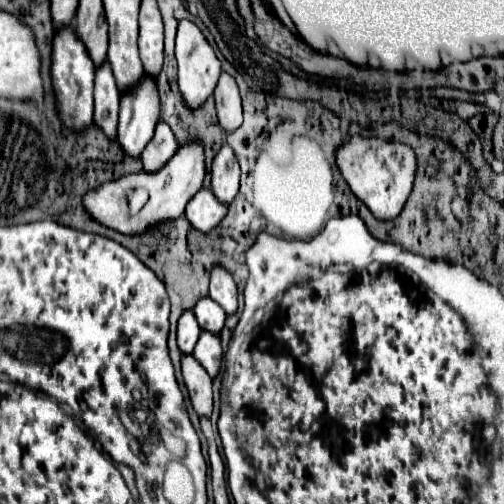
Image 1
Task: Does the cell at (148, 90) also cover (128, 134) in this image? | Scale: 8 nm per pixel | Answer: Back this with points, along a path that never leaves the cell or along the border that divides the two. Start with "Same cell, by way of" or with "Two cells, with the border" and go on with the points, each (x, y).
Same cell, by way of (140, 112)

